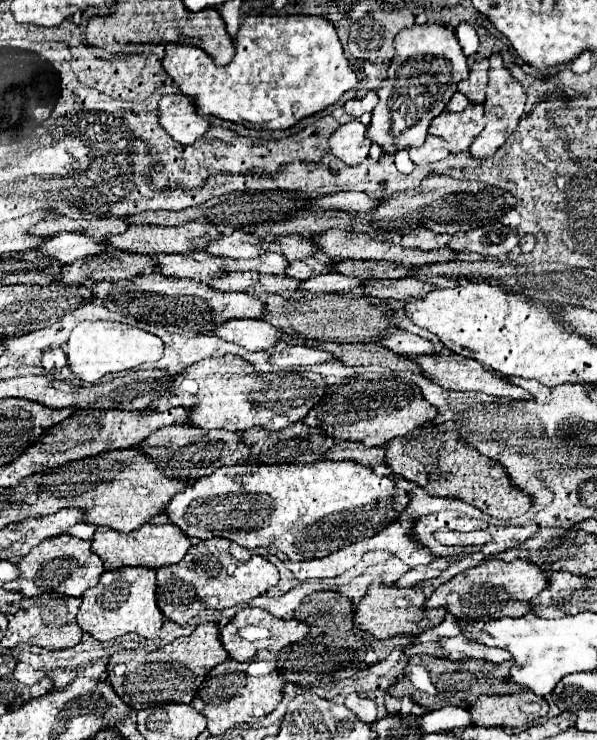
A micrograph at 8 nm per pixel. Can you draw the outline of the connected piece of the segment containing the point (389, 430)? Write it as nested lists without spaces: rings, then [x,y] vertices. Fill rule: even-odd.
[[[326,361],[314,367],[314,371],[326,377],[328,391],[304,417],[304,423],[310,427],[322,427],[336,439],[362,441],[368,447],[376,447],[394,437],[410,435],[438,415],[438,409],[424,399],[416,383],[394,377],[386,367],[348,367],[340,361]]]

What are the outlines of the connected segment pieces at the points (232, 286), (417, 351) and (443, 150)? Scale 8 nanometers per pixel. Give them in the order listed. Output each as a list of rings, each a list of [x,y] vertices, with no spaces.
[[[230,273],[222,279],[212,279],[210,285],[222,291],[252,291],[258,285],[258,273]]]
[[[394,331],[394,333],[386,335],[384,339],[380,339],[380,343],[382,343],[384,347],[392,349],[394,353],[410,355],[410,357],[436,353],[432,341],[428,341],[428,339],[424,339],[424,337],[418,337],[418,335],[412,335],[412,333],[408,333],[408,331]]]
[[[428,135],[424,145],[420,147],[412,147],[408,149],[410,151],[410,159],[416,163],[416,165],[430,165],[430,163],[436,163],[440,159],[444,159],[446,155],[452,153],[448,149],[448,143],[442,139],[442,137],[436,137],[436,135]]]

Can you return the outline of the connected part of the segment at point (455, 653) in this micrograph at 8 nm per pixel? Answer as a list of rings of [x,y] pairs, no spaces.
[[[458,635],[458,637],[452,637],[452,639],[442,637],[442,639],[438,639],[436,645],[442,649],[446,659],[450,659],[450,661],[476,657],[476,659],[486,659],[486,661],[492,661],[492,663],[502,663],[502,661],[512,659],[512,655],[508,651],[502,651],[502,649],[496,649],[496,647],[486,647],[482,643],[466,639],[464,635]]]

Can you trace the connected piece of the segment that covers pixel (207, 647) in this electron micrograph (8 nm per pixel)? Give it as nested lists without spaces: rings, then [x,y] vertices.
[[[200,623],[192,635],[188,637],[178,637],[172,643],[156,649],[156,651],[146,651],[144,647],[138,649],[122,649],[118,651],[110,661],[108,661],[108,681],[112,683],[114,691],[134,709],[140,711],[142,707],[152,707],[160,703],[192,703],[192,697],[196,689],[202,685],[204,677],[222,661],[228,659],[228,651],[224,649],[220,641],[220,629],[216,623]]]

